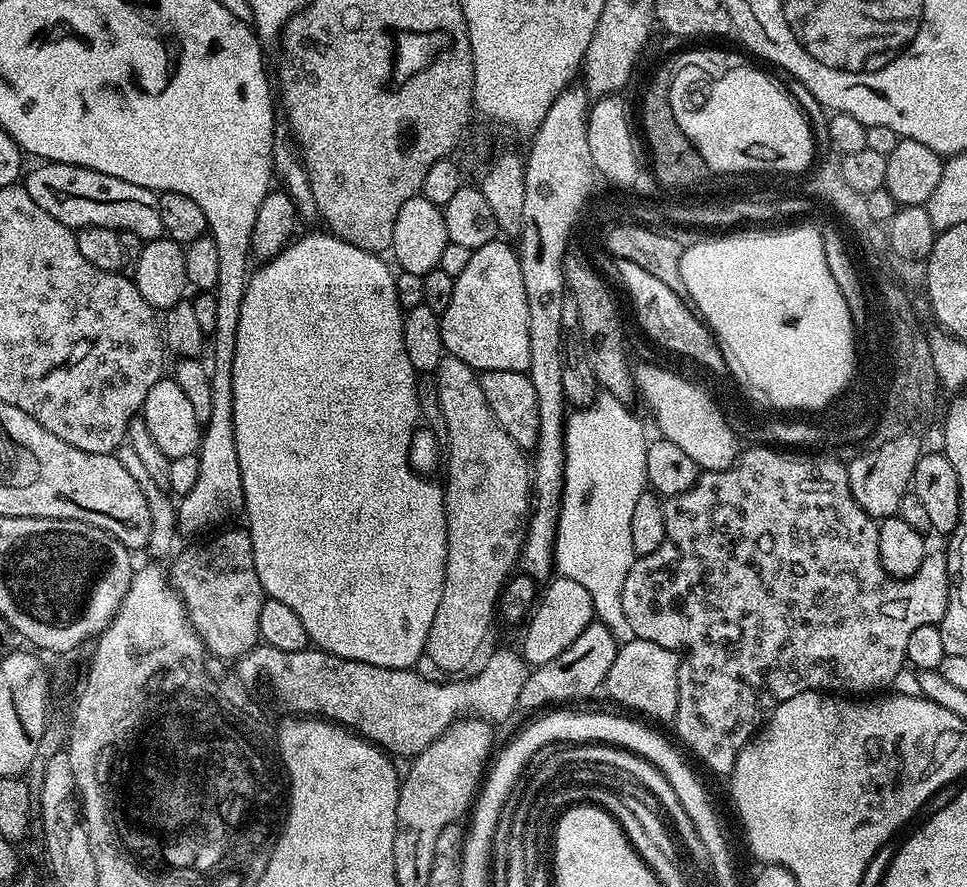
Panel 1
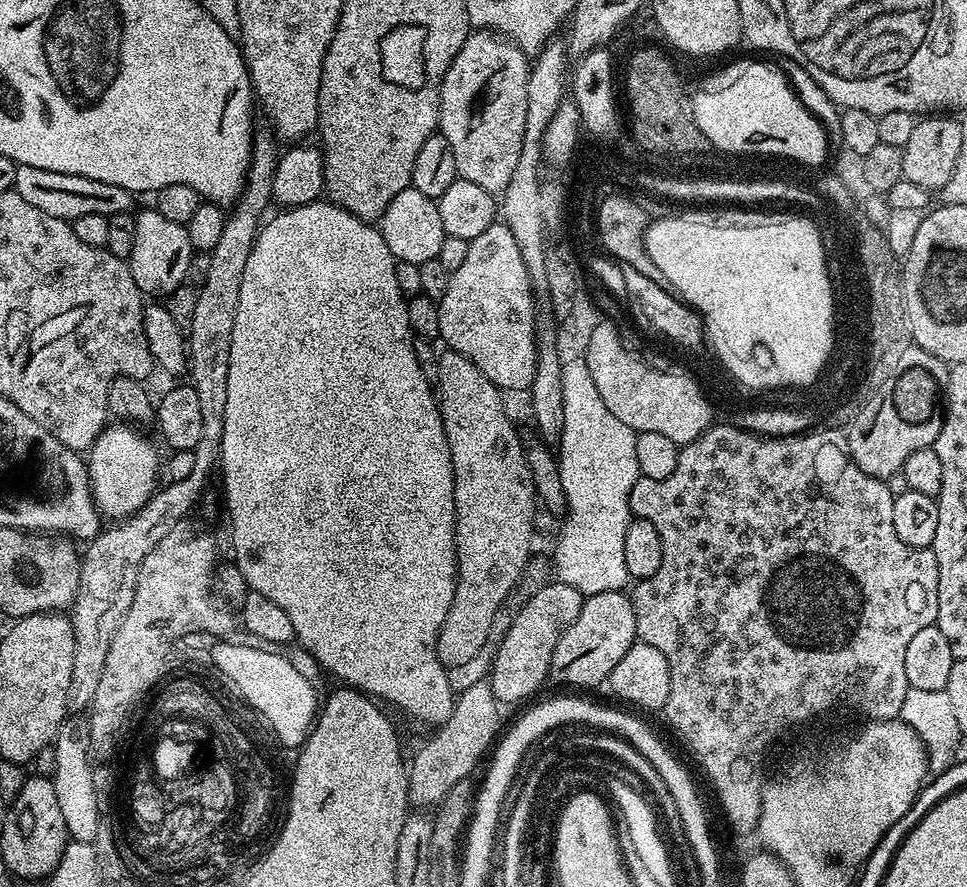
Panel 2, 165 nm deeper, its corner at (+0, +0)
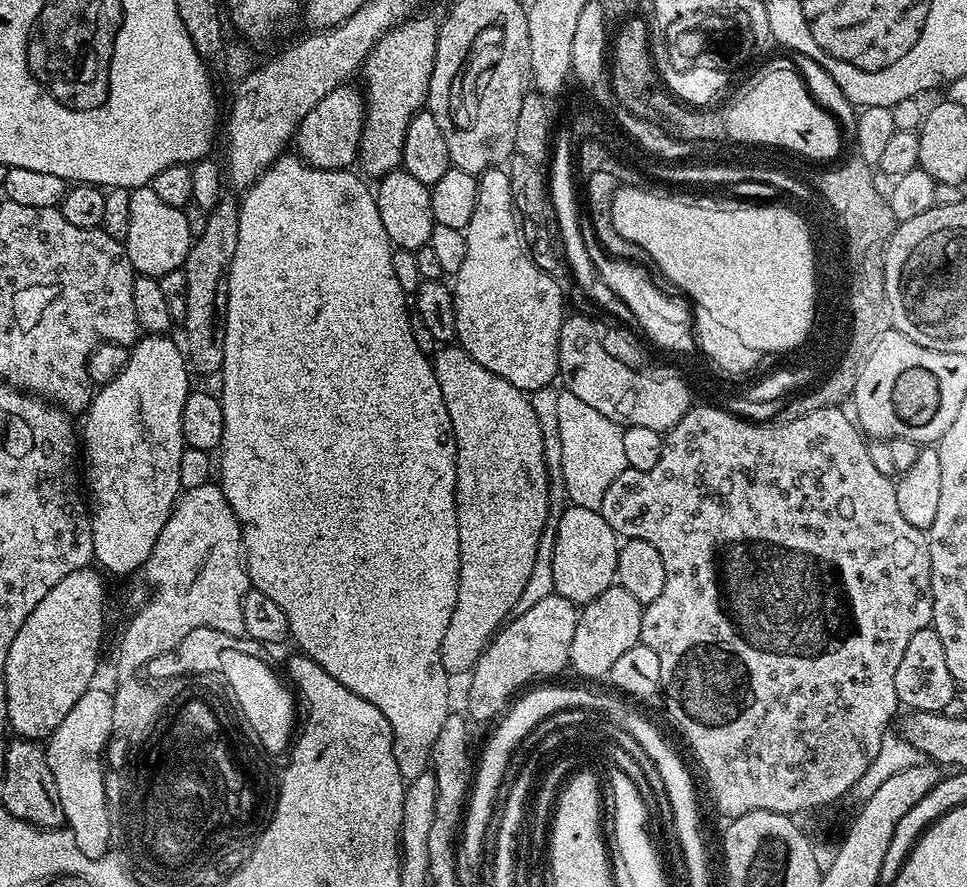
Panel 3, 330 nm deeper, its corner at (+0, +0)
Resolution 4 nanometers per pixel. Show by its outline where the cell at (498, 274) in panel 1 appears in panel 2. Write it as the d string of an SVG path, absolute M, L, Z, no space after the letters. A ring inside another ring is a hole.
M503 222L491 224L483 234L478 234L468 242L466 258L458 270L451 272L450 286L442 294L438 310L439 339L445 340L451 351L462 354L494 382L494 386L508 392L527 393L534 382L536 362L535 340L535 298L532 295L530 278L527 277L526 262L522 262L522 253L518 242Z

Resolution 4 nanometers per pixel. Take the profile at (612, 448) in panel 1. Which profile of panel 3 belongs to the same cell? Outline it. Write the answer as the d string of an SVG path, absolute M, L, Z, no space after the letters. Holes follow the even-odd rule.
M560 390L558 394L559 433L562 440L562 478L565 479L567 499L578 506L599 510L602 497L610 490L610 482L628 467L622 446L624 428L615 424L606 414L598 414L586 406L582 398Z

